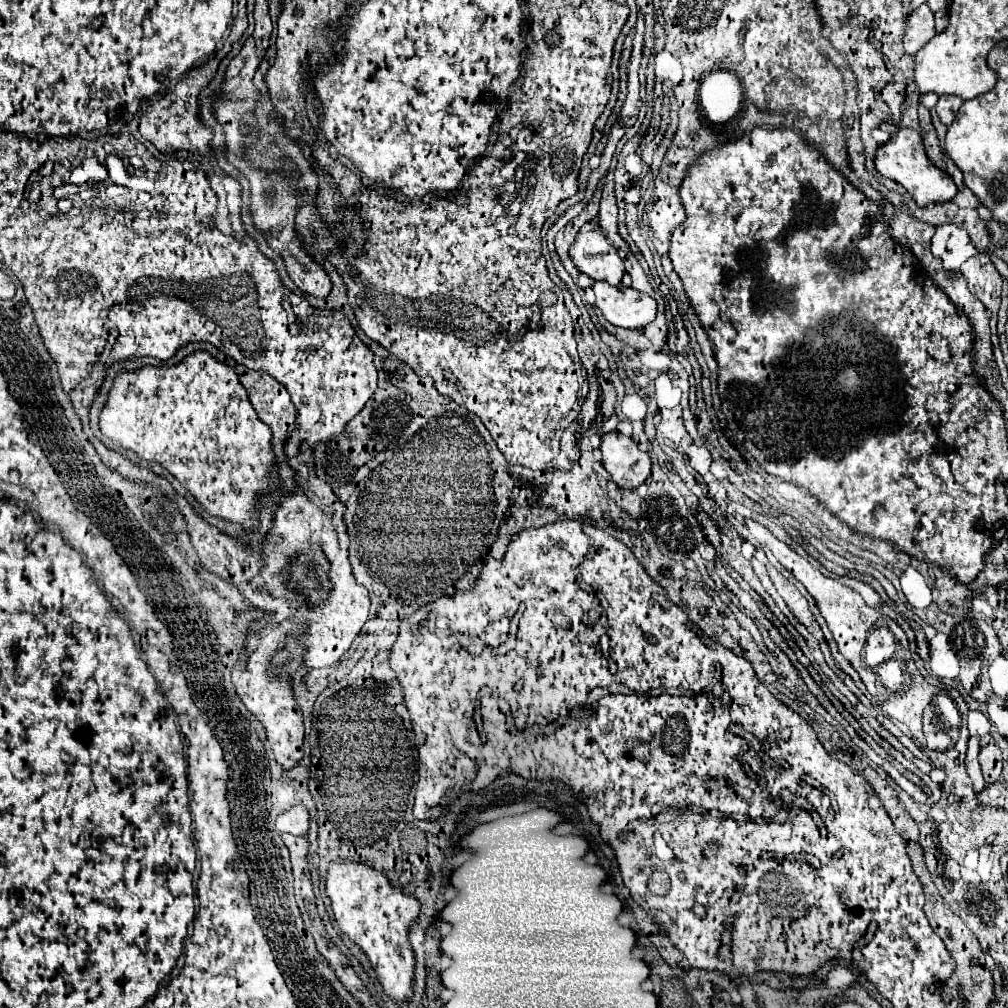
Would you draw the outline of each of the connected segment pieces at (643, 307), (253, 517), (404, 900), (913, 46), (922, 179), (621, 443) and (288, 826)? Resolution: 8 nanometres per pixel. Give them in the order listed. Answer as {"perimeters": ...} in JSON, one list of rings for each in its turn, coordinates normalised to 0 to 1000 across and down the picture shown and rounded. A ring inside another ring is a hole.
{"perimeters":[[[[601,279],[589,281],[591,305],[601,318],[619,326],[637,326],[651,314],[651,299],[627,285],[603,283]]],[[[190,350],[188,354],[185,354],[181,360],[177,360],[175,364],[151,364],[151,362],[145,362],[141,364],[139,368],[121,368],[117,370],[115,374],[115,380],[109,388],[109,396],[105,400],[105,404],[101,406],[99,410],[99,428],[117,438],[123,445],[131,445],[135,447],[141,455],[145,457],[157,457],[159,461],[163,461],[194,495],[196,499],[208,509],[208,511],[216,511],[216,513],[222,513],[226,517],[232,517],[232,519],[238,519],[240,523],[248,525],[248,523],[254,523],[256,521],[256,507],[254,507],[254,489],[256,487],[264,487],[266,485],[266,479],[268,481],[278,481],[278,477],[274,473],[268,473],[274,469],[274,461],[272,461],[272,451],[270,451],[270,445],[268,445],[268,424],[264,424],[256,412],[252,412],[252,404],[248,404],[248,398],[246,398],[246,392],[244,392],[244,386],[236,380],[236,372],[232,372],[232,366],[228,366],[226,362],[214,358],[208,350]]],[[[327,856],[323,886],[329,892],[333,916],[341,928],[365,947],[381,983],[395,993],[409,989],[411,945],[405,936],[405,920],[415,912],[417,896],[389,880],[379,864],[361,856]]],[[[915,3],[911,9],[907,9],[905,13],[901,13],[897,17],[897,49],[899,53],[907,55],[913,51],[913,47],[917,47],[925,37],[929,35],[927,29],[927,13],[923,11],[923,7],[919,3]]],[[[895,126],[891,130],[891,134],[887,134],[881,142],[877,142],[877,144],[871,146],[871,150],[869,150],[869,168],[873,170],[873,174],[877,174],[881,178],[887,178],[895,186],[899,186],[899,189],[907,195],[907,199],[911,201],[911,205],[919,205],[919,203],[925,203],[925,201],[942,199],[950,191],[950,186],[946,184],[944,176],[940,172],[933,170],[921,158],[911,130],[901,128],[901,126]]],[[[613,428],[597,432],[597,451],[599,465],[613,483],[631,485],[645,473],[645,453],[637,449],[627,434]]],[[[290,803],[284,805],[282,809],[276,811],[274,820],[280,826],[290,826],[290,828],[304,828],[306,826],[306,803]]]]}

